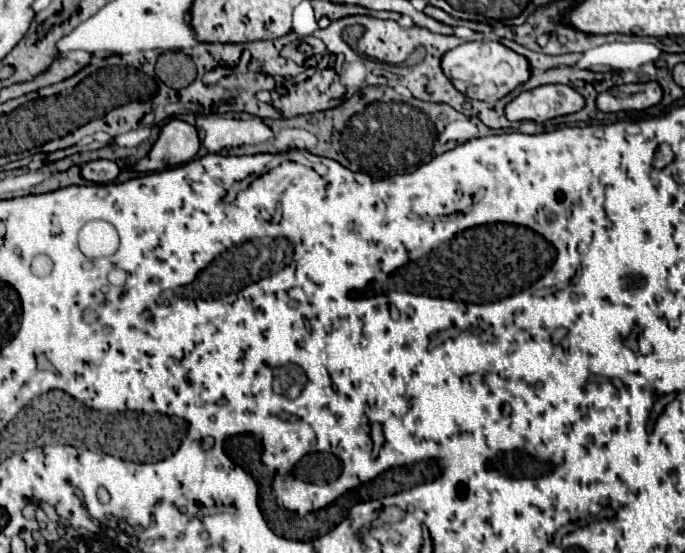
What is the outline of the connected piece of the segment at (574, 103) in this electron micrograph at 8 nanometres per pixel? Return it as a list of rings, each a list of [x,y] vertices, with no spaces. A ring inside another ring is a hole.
[[[544,84],[534,90],[520,92],[510,104],[506,104],[504,114],[508,120],[534,120],[544,122],[556,116],[574,114],[584,108],[582,96],[570,86]]]

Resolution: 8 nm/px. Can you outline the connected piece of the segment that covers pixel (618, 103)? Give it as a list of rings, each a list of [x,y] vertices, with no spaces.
[[[658,82],[644,84],[622,84],[602,92],[596,98],[600,112],[620,112],[620,110],[646,110],[658,104],[662,98],[662,88]]]

